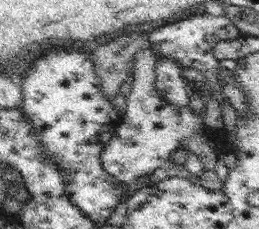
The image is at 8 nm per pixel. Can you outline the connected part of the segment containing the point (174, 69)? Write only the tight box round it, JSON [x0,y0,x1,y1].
[156,57,192,107]

